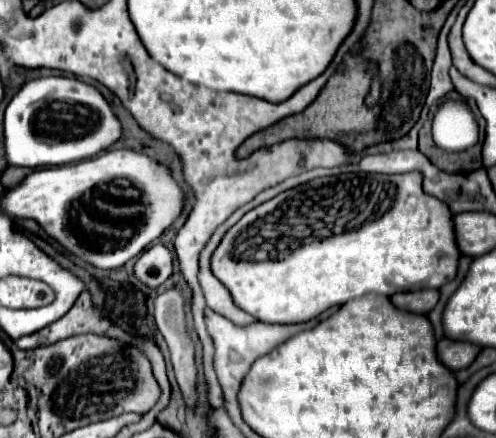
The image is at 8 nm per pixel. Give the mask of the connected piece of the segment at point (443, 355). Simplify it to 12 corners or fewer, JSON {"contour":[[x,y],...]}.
{"contour":[[438,342],[438,360],[450,370],[468,368],[478,352],[460,342]]}

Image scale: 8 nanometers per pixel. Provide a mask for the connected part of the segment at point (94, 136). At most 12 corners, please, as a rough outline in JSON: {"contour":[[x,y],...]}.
{"contour":[[78,78],[30,80],[4,112],[8,166],[62,166],[122,126]]}

